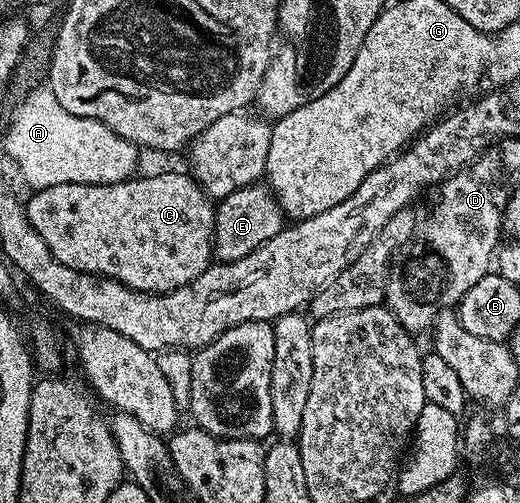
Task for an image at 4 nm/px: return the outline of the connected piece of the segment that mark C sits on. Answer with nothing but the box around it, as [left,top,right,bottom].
[27,171,215,295]

